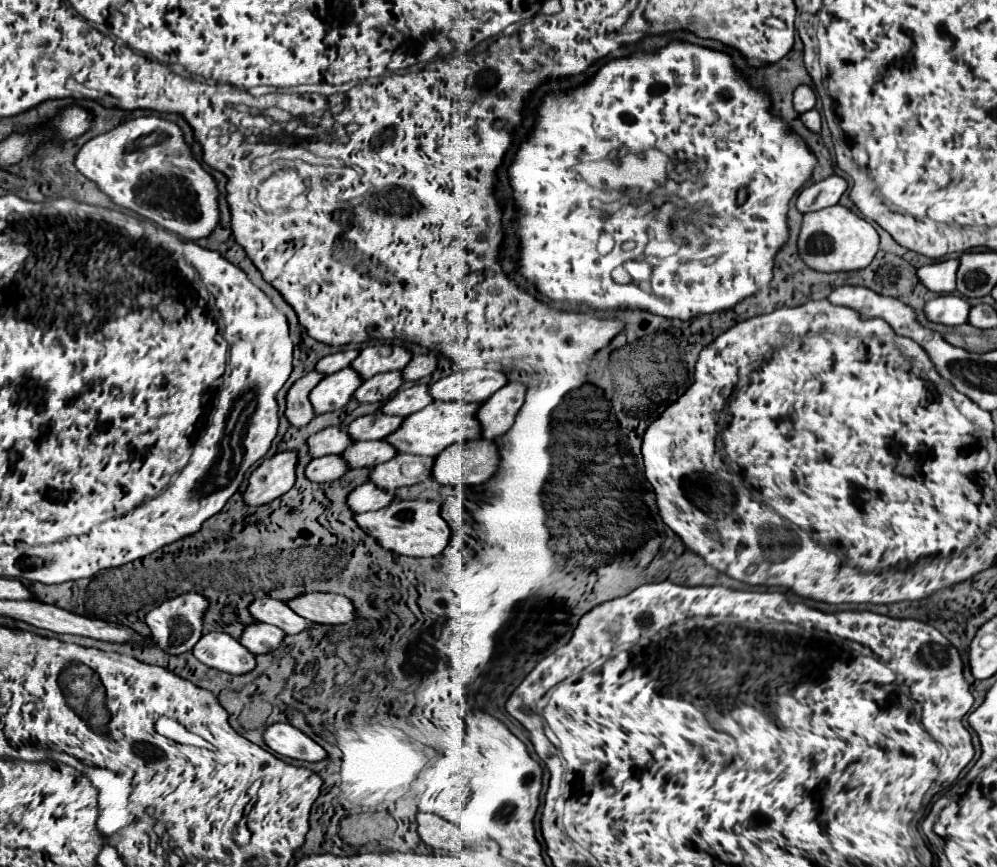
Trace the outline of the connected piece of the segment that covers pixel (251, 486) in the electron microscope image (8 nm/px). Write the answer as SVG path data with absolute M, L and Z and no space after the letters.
M296 450L276 452L272 458L264 460L248 480L248 488L244 494L246 504L250 506L268 504L270 500L288 492L296 480L296 464L298 464Z

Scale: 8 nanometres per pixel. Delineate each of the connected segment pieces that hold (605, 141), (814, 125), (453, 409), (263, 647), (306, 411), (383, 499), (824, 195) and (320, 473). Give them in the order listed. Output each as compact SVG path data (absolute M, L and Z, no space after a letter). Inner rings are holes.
M672 40L664 48L658 48L654 52L634 52L634 54L624 56L624 58L608 60L582 86L576 86L576 88L570 88L570 90L550 92L550 94L546 94L542 98L540 106L536 108L536 120L532 124L532 130L518 144L514 160L508 166L508 182L510 182L510 190L512 190L512 202L516 200L516 204L518 204L518 214L514 218L516 268L518 268L518 274L524 276L540 294L544 294L550 300L570 302L570 304L584 304L584 306L588 306L592 310L618 310L618 308L624 308L624 310L648 310L650 314L664 316L664 318L680 318L684 322L690 322L692 318L702 316L702 314L730 310L738 302L742 302L744 298L756 294L762 286L766 286L766 284L772 282L772 276L774 276L772 274L772 270L774 270L774 258L780 252L780 248L788 242L788 236L790 236L790 226L788 226L788 208L790 208L790 202L796 198L796 194L802 188L802 184L808 182L817 163L818 158L810 150L808 142L800 134L796 134L792 130L792 126L782 116L778 116L778 114L772 112L772 96L770 96L770 92L766 92L758 84L752 84L750 78L742 70L738 70L734 66L734 60L732 60L732 56L728 52L704 48L704 46L698 46L698 44L692 44L692 42ZM648 148L658 148L664 154L668 154L670 158L676 158L678 162L692 162L692 164L696 164L696 170L692 172L696 176L696 180L694 182L666 180L662 196L670 204L662 202L656 210L648 210L646 206L638 206L638 208L632 206L624 214L612 214L612 216L606 218L604 210L592 208L594 200L600 200L600 202L602 200L616 200L618 192L602 194L600 190L590 188L572 170L572 166L576 166L578 162L584 162L584 160L600 160L600 158L608 158L608 156L614 156L614 154L628 154L628 152L644 154ZM652 242L660 242L660 250L652 250L650 248Z
M816 108L804 112L800 118L802 118L802 122L806 124L806 128L810 128L810 130L814 130L814 132L820 132L820 122L822 122L822 118L820 118L820 112L818 112Z
M432 402L424 410L418 410L416 414L408 416L402 426L388 436L388 442L398 452L408 454L422 454L422 456L438 456L444 448L456 442L466 442L482 436L482 426L476 416L480 404L476 402Z
M256 622L252 626L248 626L240 638L240 642L252 652L252 654L268 654L272 650L276 650L276 646L280 646L280 642L284 640L284 632L272 624L262 624Z
M312 370L300 380L292 384L286 396L286 418L292 426L306 426L314 418L314 408L310 404L310 392L312 388L324 378L324 374Z
M366 482L362 486L358 486L350 496L348 496L348 506L350 510L354 512L370 512L370 510L380 510L380 508L386 508L390 506L392 502L396 502L398 498L388 492L388 490L382 490L380 486L372 484L372 482Z
M836 174L822 180L822 182L814 182L798 194L796 208L800 212L816 212L816 210L834 206L834 204L840 202L846 188L848 188L848 182L842 176L836 176Z
M330 454L324 458L314 458L306 466L306 476L312 482L332 482L348 470L348 462L342 454Z

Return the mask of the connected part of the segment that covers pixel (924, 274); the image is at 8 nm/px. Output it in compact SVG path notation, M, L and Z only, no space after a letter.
M958 258L940 260L940 262L918 268L918 278L928 290L932 290L936 294L950 294L956 290L958 266L960 266Z

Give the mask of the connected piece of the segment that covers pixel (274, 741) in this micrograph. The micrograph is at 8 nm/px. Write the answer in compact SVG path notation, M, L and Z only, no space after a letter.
M290 722L270 724L264 732L264 740L272 752L284 758L318 762L328 756L328 752L318 742L314 742L306 732Z

